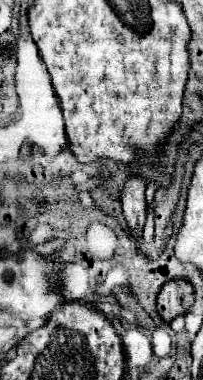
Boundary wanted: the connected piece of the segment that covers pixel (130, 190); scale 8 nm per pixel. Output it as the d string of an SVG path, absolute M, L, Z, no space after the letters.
M130 175L124 189L122 189L122 195L120 195L126 223L128 223L132 235L136 239L142 237L142 227L144 227L144 221L146 221L146 197L144 197L144 191L146 191L144 177Z

